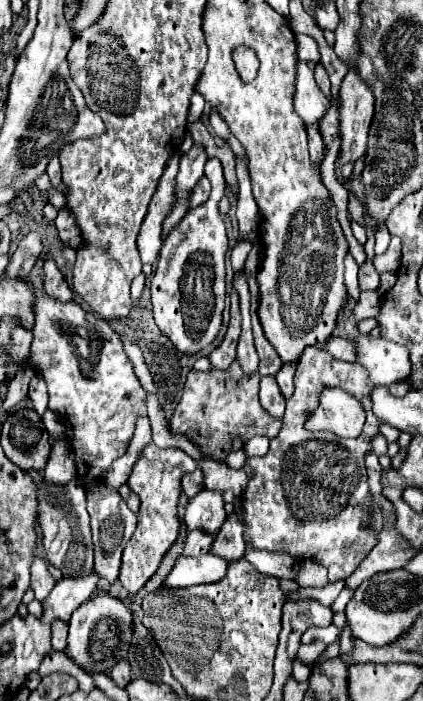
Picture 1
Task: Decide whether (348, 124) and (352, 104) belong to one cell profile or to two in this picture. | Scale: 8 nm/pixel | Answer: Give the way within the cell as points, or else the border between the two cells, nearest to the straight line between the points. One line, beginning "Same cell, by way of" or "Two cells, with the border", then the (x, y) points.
Same cell, by way of (348, 114)

